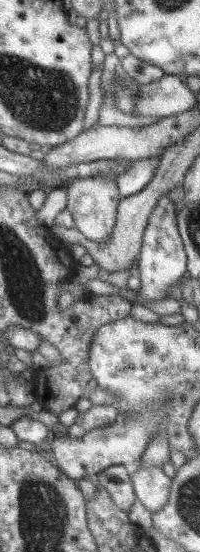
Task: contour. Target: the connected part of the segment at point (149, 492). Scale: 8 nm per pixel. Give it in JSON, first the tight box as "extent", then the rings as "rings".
{"extent":[132,465,171,513],"rings":[[[159,465],[141,466],[132,471],[135,491],[138,499],[150,511],[157,513],[170,497],[171,479],[159,469]]]}

